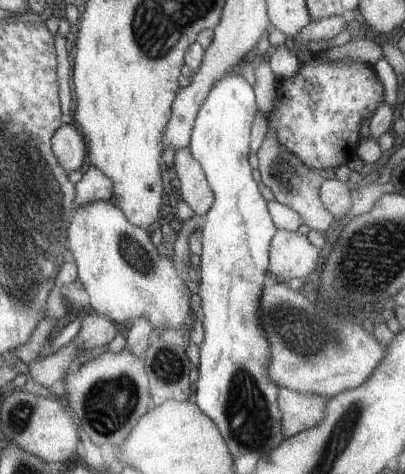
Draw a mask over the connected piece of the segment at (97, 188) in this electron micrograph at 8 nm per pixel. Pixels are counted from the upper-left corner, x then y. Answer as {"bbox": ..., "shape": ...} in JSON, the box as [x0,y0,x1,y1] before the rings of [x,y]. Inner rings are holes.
{"bbox":[72,167,112,212],"shape":[[[94,167],[83,174],[81,180],[74,186],[72,212],[81,206],[96,202],[107,201],[112,196],[112,183]]]}

